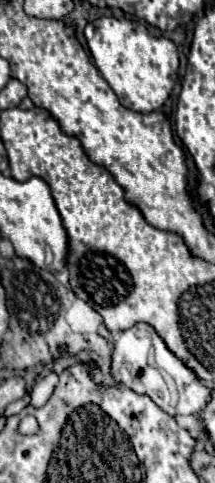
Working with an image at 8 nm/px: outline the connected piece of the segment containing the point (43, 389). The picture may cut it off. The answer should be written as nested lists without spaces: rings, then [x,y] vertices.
[[[50,372],[44,379],[34,385],[31,390],[31,400],[38,400],[38,408],[49,400],[58,381],[59,376]]]

